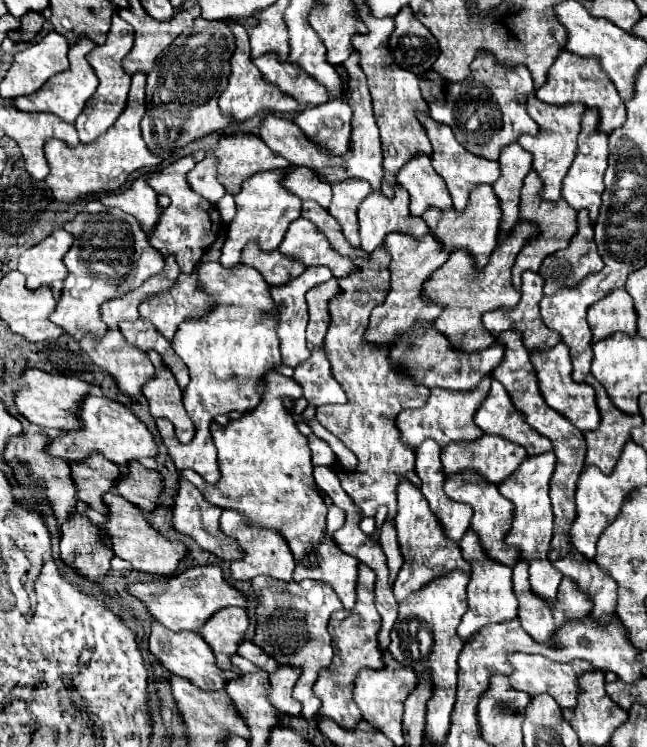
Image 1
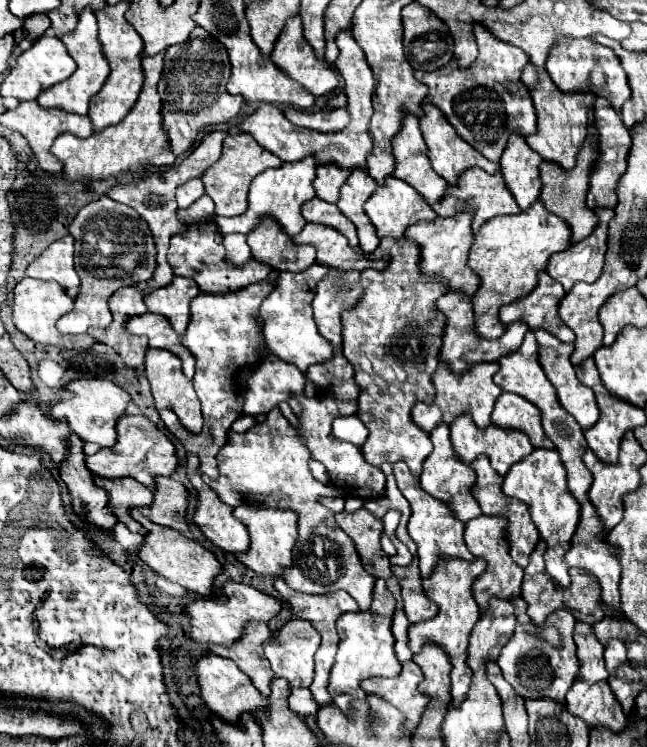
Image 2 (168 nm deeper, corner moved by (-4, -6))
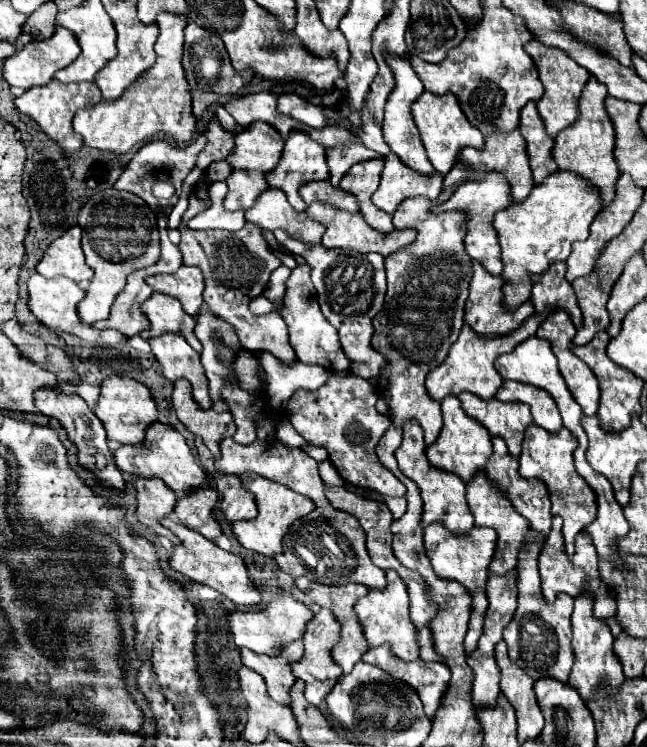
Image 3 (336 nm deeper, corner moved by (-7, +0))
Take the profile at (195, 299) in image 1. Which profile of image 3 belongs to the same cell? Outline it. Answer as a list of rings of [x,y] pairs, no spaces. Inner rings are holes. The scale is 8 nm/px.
[[[180,266],[174,274],[156,274],[146,278],[148,286],[152,286],[154,292],[162,292],[168,296],[174,296],[182,302],[182,308],[188,310],[188,314],[196,316],[196,312],[202,306],[202,290],[204,290],[204,278],[198,268],[192,266]]]

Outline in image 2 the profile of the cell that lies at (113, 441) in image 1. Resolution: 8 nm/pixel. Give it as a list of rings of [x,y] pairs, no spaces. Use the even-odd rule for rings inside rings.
[[[123,414],[117,420],[117,442],[109,448],[99,448],[97,454],[87,456],[89,470],[95,476],[103,478],[135,478],[137,482],[145,486],[155,486],[157,476],[173,476],[177,468],[177,456],[175,456],[175,446],[171,440],[145,416],[129,416]]]

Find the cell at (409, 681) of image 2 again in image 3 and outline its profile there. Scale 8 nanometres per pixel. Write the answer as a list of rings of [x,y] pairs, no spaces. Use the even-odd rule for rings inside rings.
[[[378,646],[368,650],[362,656],[362,660],[390,672],[394,678],[400,678],[406,684],[410,684],[414,690],[418,690],[420,700],[424,704],[424,712],[428,714],[428,718],[432,718],[450,682],[448,666],[444,666],[442,662],[424,662],[424,660],[404,662],[396,658],[388,650],[388,646]]]

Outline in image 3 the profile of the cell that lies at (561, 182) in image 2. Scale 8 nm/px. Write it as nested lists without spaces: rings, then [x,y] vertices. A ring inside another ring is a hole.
[[[596,78],[588,80],[588,86],[584,86],[584,94],[580,96],[580,118],[568,128],[564,128],[554,140],[554,152],[552,156],[556,158],[556,163],[560,170],[570,170],[576,172],[583,178],[590,180],[600,188],[600,196],[604,200],[604,206],[608,206],[614,198],[616,190],[616,180],[618,180],[618,170],[616,162],[612,158],[612,122],[608,122],[608,112],[604,110],[604,98],[608,96],[608,90],[596,82]]]

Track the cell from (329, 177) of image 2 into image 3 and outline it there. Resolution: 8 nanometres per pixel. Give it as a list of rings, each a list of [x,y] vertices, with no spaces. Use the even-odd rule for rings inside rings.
[[[356,142],[356,144],[348,144],[348,146],[336,146],[336,148],[328,148],[328,166],[330,166],[330,182],[334,186],[338,186],[340,178],[344,176],[346,170],[350,170],[356,162],[364,162],[364,160],[374,160],[380,154],[368,150],[364,144]]]

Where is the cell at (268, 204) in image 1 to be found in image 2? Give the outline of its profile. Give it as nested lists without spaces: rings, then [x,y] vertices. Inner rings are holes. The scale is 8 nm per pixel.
[[[305,158],[305,160],[299,160],[299,162],[287,162],[277,170],[265,170],[263,174],[259,174],[253,180],[253,184],[249,188],[247,212],[243,212],[237,218],[219,218],[219,216],[215,216],[215,222],[217,222],[217,226],[223,234],[231,234],[231,232],[249,234],[251,230],[255,230],[261,224],[263,218],[273,218],[281,226],[281,230],[287,236],[293,238],[305,226],[305,220],[301,216],[301,206],[315,196],[313,186],[311,186],[313,178],[315,178],[313,158]]]

